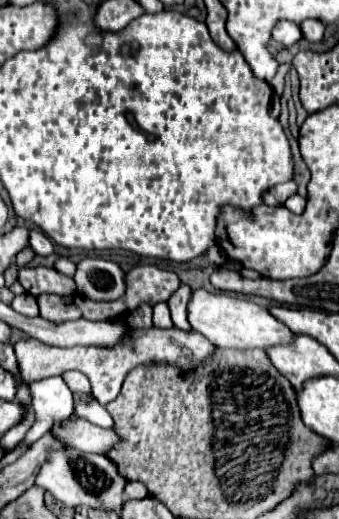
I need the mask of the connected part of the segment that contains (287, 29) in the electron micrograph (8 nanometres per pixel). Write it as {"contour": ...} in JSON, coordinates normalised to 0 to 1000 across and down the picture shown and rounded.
{"contour":[[[826,39],[802,58],[802,73],[838,89],[861,89],[867,81],[879,81],[891,73],[891,62],[867,42]]]}

